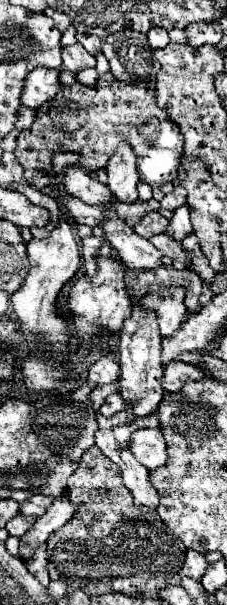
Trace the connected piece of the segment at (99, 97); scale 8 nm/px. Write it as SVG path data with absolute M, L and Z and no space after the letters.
M112 72L98 76L96 84L84 86L76 82L71 85L70 99L76 102L74 120L68 100L48 100L36 112L42 112L42 118L36 118L30 128L18 134L16 158L22 168L40 170L52 174L52 156L58 152L76 152L80 154L80 166L86 172L98 172L106 166L106 160L114 154L120 142L128 142L136 156L146 156L146 170L142 170L142 182L150 186L162 186L174 182L178 176L178 164L184 148L182 132L158 104L154 102L154 90L146 88L144 82L122 84L114 80Z

